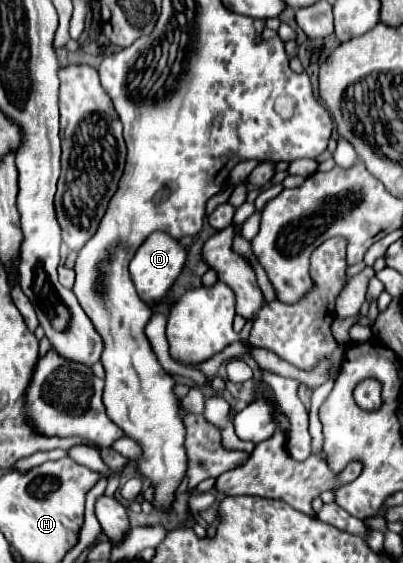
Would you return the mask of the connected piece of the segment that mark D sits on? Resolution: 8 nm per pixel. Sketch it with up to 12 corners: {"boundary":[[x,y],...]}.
{"boundary":[[154,232],[130,262],[138,296],[154,306],[180,276],[186,250]]}

